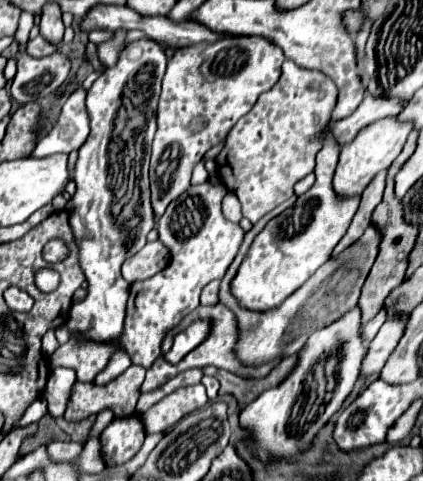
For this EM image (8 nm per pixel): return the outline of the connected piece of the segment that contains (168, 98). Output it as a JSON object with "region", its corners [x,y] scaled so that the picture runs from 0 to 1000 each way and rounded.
{"region":[[[615,73],[440,94],[397,123],[369,239],[374,272],[359,297],[355,335],[355,414],[369,455],[407,414],[449,389],[454,351],[487,314],[544,277],[563,247],[600,222],[615,193],[652,177],[671,123],[667,102]]]}

